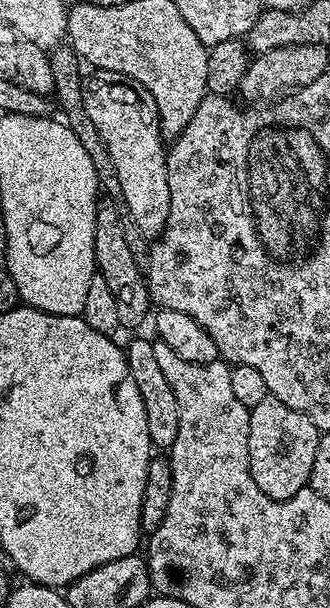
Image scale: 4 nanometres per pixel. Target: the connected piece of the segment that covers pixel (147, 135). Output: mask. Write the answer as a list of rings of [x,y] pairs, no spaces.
[[[92,71],[83,81],[83,101],[85,111],[93,126],[97,126],[97,134],[105,142],[109,150],[109,158],[113,158],[113,170],[117,170],[117,179],[121,182],[122,193],[125,194],[126,205],[133,214],[133,222],[137,222],[141,234],[148,238],[158,237],[169,218],[169,178],[167,177],[167,148],[162,130],[159,128],[157,102],[153,94],[132,77],[125,73]]]

